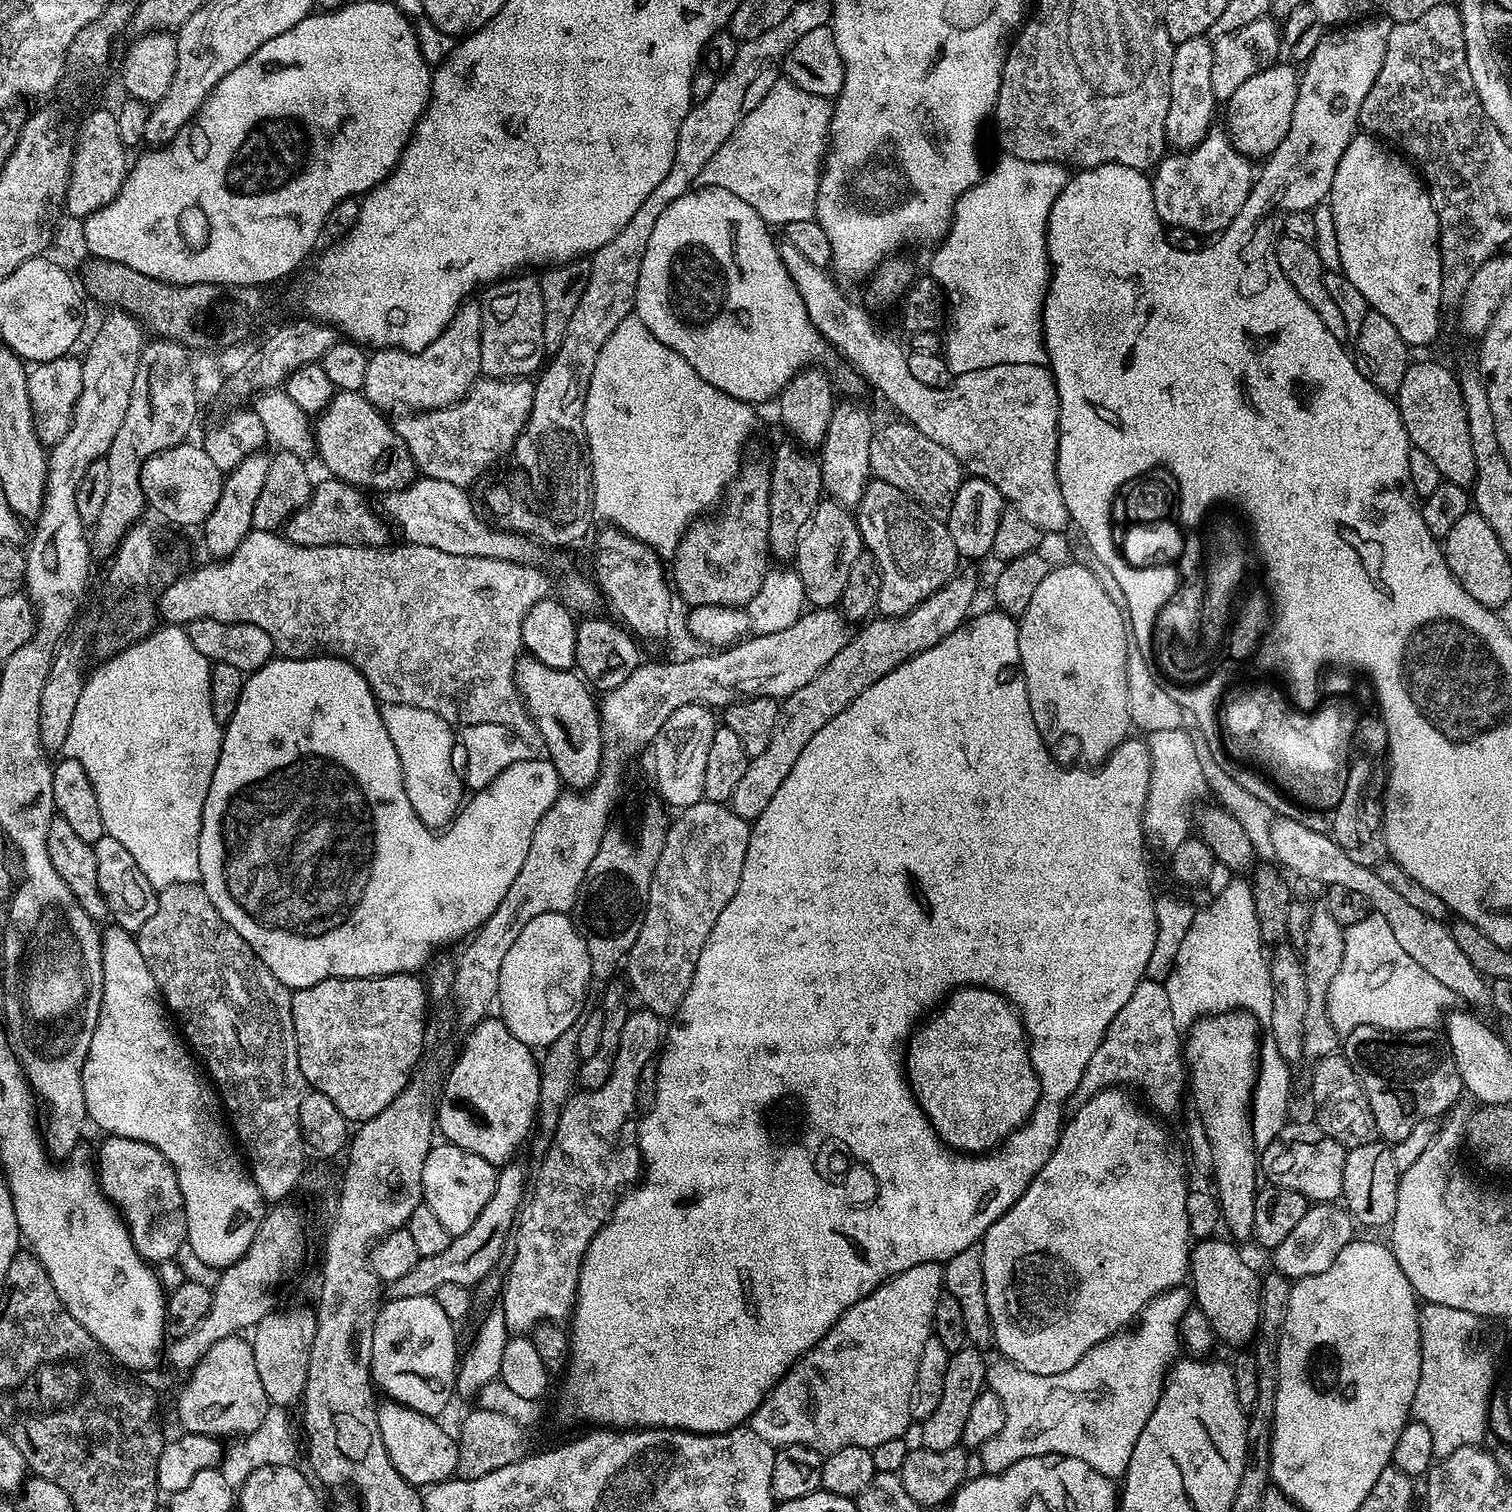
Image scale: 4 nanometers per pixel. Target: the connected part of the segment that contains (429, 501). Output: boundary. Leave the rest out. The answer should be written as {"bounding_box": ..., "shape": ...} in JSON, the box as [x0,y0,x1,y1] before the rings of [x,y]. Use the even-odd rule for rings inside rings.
{"bounding_box":[383,478,537,561],"shape":[[[417,478],[407,488],[397,488],[383,497],[383,515],[394,528],[396,523],[397,530],[404,535],[401,537],[409,544],[434,546],[434,550],[442,550],[442,554],[458,554],[466,558],[531,561],[537,545],[519,532],[509,532],[500,526],[491,528],[476,513],[471,498],[464,492],[467,491],[454,482]]]}

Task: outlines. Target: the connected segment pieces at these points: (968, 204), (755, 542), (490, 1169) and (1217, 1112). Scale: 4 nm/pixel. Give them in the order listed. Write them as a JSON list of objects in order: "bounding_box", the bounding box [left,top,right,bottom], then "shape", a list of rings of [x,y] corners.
[{"bounding_box":[930,155,1070,377],"shape":[[[1001,155],[1001,160],[992,169],[981,175],[980,181],[970,190],[963,192],[956,199],[956,209],[952,212],[952,226],[944,239],[935,245],[936,253],[932,256],[932,271],[930,276],[942,289],[947,303],[952,303],[952,325],[943,333],[943,358],[948,363],[948,369],[953,377],[962,374],[970,374],[974,370],[982,370],[990,366],[1002,366],[1003,364],[1044,364],[1044,342],[1040,327],[1040,314],[1044,310],[1044,293],[1048,290],[1048,277],[1050,265],[1048,263],[1048,215],[1062,190],[1067,186],[1070,172],[1063,164],[1054,162],[1030,162],[1017,156]]]},{"bounding_box":[670,459,772,609],"shape":[[[745,459],[740,466],[740,472],[732,483],[719,505],[720,512],[713,511],[695,523],[685,532],[678,542],[676,555],[670,560],[670,580],[674,592],[679,599],[693,608],[700,606],[720,606],[742,609],[750,602],[754,594],[762,587],[763,578],[770,569],[770,553],[768,550],[768,531],[770,530],[770,478],[772,466],[767,459]]]},{"bounding_box":[422,1142,497,1237],"shape":[[[447,1142],[437,1143],[426,1154],[426,1162],[422,1166],[422,1190],[424,1191],[422,1203],[430,1206],[430,1210],[434,1210],[434,1214],[441,1220],[442,1226],[450,1235],[454,1237],[466,1234],[466,1230],[474,1226],[478,1214],[482,1214],[486,1202],[490,1202],[494,1194],[497,1171],[497,1165],[486,1162],[486,1158],[478,1158],[478,1154],[470,1154],[470,1150],[462,1150]]]},{"bounding_box":[1182,1010,1262,1241],"shape":[[[1243,1010],[1217,1012],[1211,1016],[1201,1016],[1187,1029],[1182,1044],[1182,1055],[1186,1065],[1186,1076],[1190,1081],[1190,1100],[1196,1103],[1198,1123],[1208,1136],[1212,1151],[1212,1176],[1216,1180],[1214,1195],[1220,1201],[1220,1215],[1223,1227],[1228,1227],[1227,1235],[1233,1241],[1253,1239],[1254,1202],[1258,1191],[1258,1145],[1252,1133],[1252,1095],[1256,1089],[1256,1077],[1260,1074],[1262,1050],[1256,1038],[1260,1032],[1256,1017]]]}]

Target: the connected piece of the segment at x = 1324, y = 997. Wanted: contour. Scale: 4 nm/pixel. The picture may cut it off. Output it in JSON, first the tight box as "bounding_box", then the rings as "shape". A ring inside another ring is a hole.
{"bounding_box":[1300,904,1344,1060],"shape":[[[1326,904],[1313,905],[1309,929],[1306,932],[1306,946],[1300,950],[1303,973],[1306,974],[1306,1013],[1303,1019],[1304,1056],[1310,1060],[1335,1055],[1340,1046],[1340,1034],[1333,1028],[1328,1012],[1330,982],[1338,974],[1344,949],[1343,925],[1337,921]]]}

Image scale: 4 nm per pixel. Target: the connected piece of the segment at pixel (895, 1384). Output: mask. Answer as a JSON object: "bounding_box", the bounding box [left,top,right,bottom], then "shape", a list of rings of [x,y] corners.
{"bounding_box":[750,1262,944,1454],"shape":[[[926,1262],[918,1266],[910,1266],[897,1276],[891,1276],[884,1284],[880,1284],[866,1298],[862,1298],[854,1306],[850,1306],[838,1318],[838,1322],[817,1342],[813,1348],[793,1364],[791,1370],[781,1378],[766,1399],[758,1406],[758,1410],[752,1415],[750,1427],[758,1438],[770,1442],[773,1446],[797,1444],[798,1446],[810,1446],[814,1450],[825,1454],[834,1450],[842,1450],[842,1446],[862,1446],[873,1448],[878,1442],[890,1442],[901,1439],[905,1435],[908,1424],[913,1423],[912,1418],[912,1394],[916,1391],[916,1371],[918,1370],[918,1358],[922,1358],[922,1346],[926,1346],[929,1336],[933,1335],[932,1319],[934,1318],[934,1306],[938,1302],[941,1291],[944,1288],[944,1269],[940,1264]]]}

